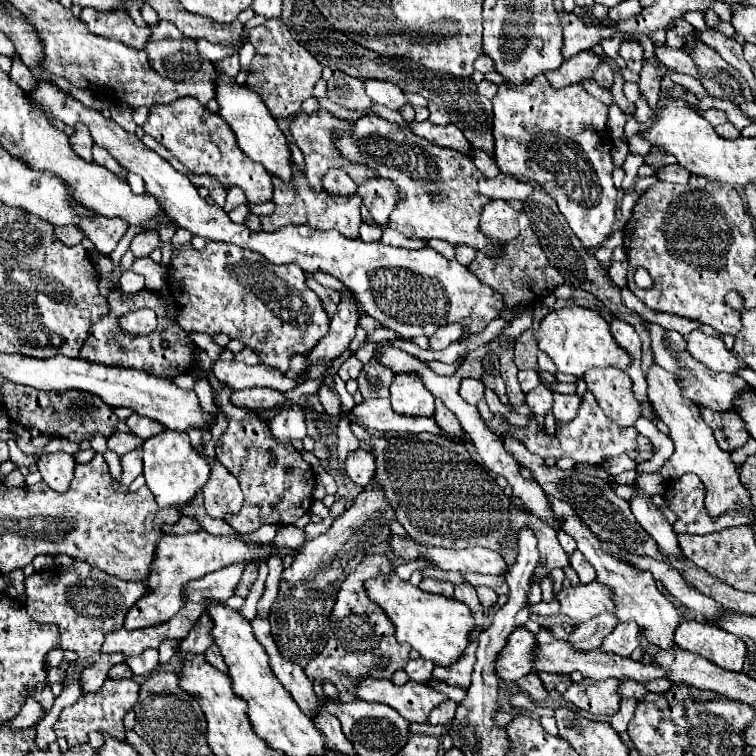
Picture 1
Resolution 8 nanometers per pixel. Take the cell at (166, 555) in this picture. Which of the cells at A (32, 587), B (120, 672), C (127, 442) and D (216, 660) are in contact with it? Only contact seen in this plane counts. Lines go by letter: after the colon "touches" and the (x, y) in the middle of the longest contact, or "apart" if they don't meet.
A: touches (134, 603)
B: apart
C: apart
D: apart

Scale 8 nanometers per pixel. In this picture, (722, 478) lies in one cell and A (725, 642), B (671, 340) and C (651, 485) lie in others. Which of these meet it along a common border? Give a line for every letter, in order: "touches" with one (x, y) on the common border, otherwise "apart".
A: apart
B: touches (678, 384)
C: touches (663, 476)

